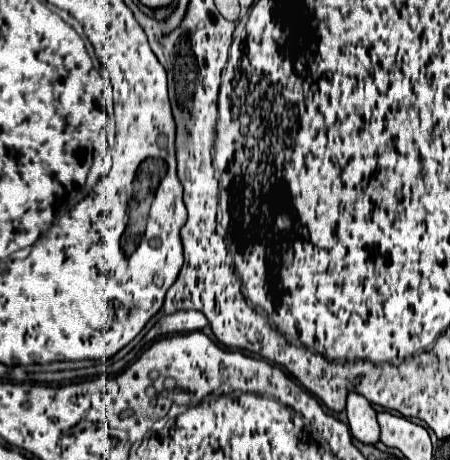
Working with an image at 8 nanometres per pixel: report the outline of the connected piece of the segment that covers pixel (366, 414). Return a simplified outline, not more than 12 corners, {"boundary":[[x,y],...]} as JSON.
{"boundary":[[357,392],[347,396],[351,434],[365,442],[379,442],[373,406]]}

